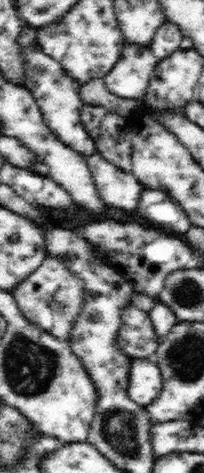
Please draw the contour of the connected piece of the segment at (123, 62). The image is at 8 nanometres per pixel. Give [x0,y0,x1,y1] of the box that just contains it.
[103,42,158,99]

